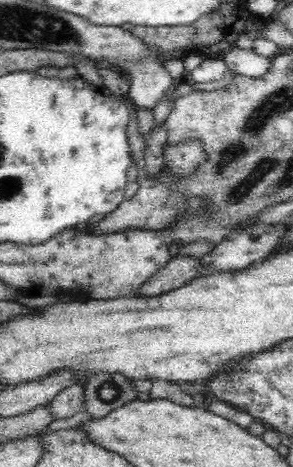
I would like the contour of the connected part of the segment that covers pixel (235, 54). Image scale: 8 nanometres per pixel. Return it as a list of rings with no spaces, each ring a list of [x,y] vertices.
[[[237,45],[224,55],[224,61],[228,69],[236,74],[254,79],[263,78],[272,69],[272,58],[260,56],[253,49],[242,50]]]

